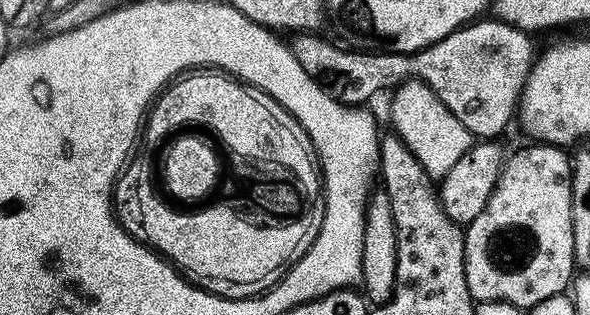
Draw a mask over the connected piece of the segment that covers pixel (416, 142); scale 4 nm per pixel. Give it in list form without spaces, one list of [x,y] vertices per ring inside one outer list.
[[[404,81],[393,90],[392,96],[390,121],[394,124],[391,125],[393,132],[405,143],[408,151],[420,159],[420,167],[424,167],[430,177],[441,179],[448,175],[448,171],[452,171],[453,165],[460,160],[460,155],[467,153],[476,139],[423,81]]]

